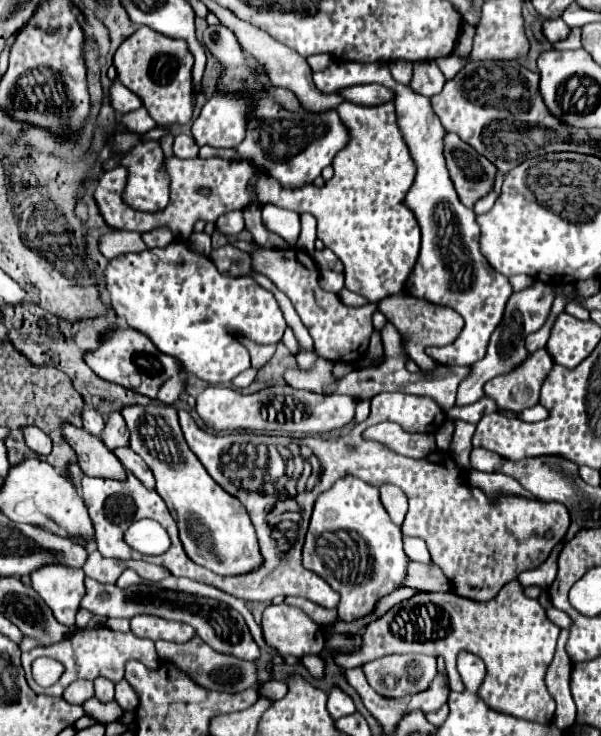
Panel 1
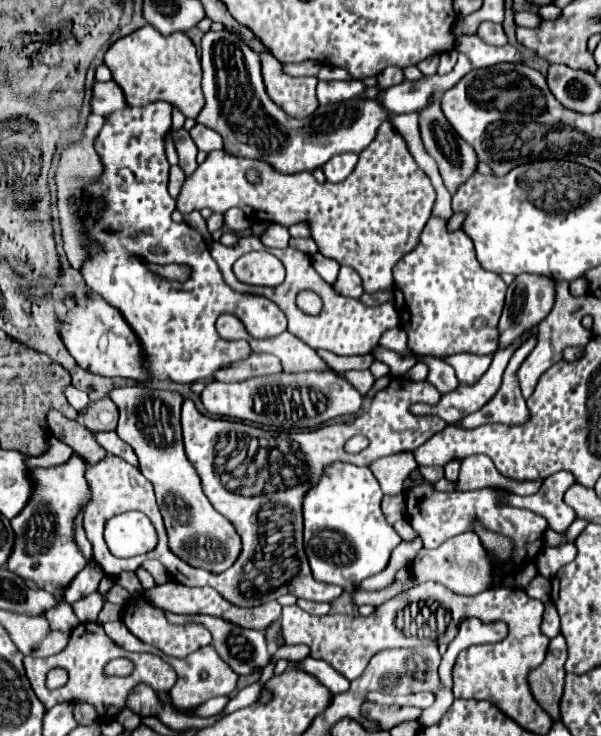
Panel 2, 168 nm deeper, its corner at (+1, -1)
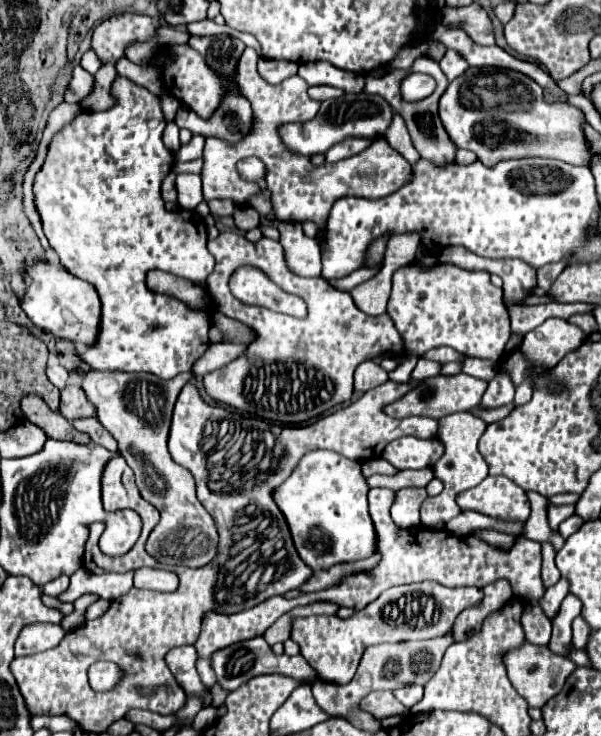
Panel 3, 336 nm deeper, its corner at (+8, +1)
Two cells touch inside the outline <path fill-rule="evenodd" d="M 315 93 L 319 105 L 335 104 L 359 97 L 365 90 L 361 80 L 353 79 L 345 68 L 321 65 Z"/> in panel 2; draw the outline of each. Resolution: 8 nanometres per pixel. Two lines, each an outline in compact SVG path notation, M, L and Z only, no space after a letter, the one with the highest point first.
M321 65L317 74L319 81L347 81L353 79L345 68Z
M361 80L319 81L315 93L319 105L335 104L359 97L365 90Z

